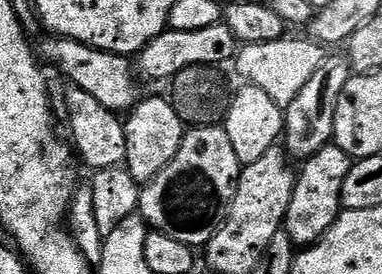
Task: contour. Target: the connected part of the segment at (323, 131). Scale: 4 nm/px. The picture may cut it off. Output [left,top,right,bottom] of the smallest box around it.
[283,53,352,158]

